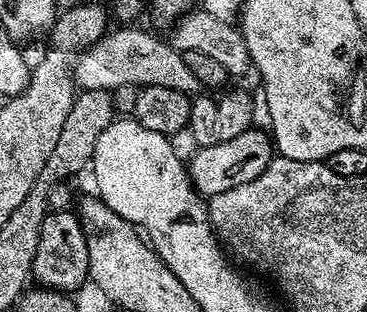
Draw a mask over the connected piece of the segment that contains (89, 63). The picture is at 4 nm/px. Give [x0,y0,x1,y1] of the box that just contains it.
[75,28,201,96]

